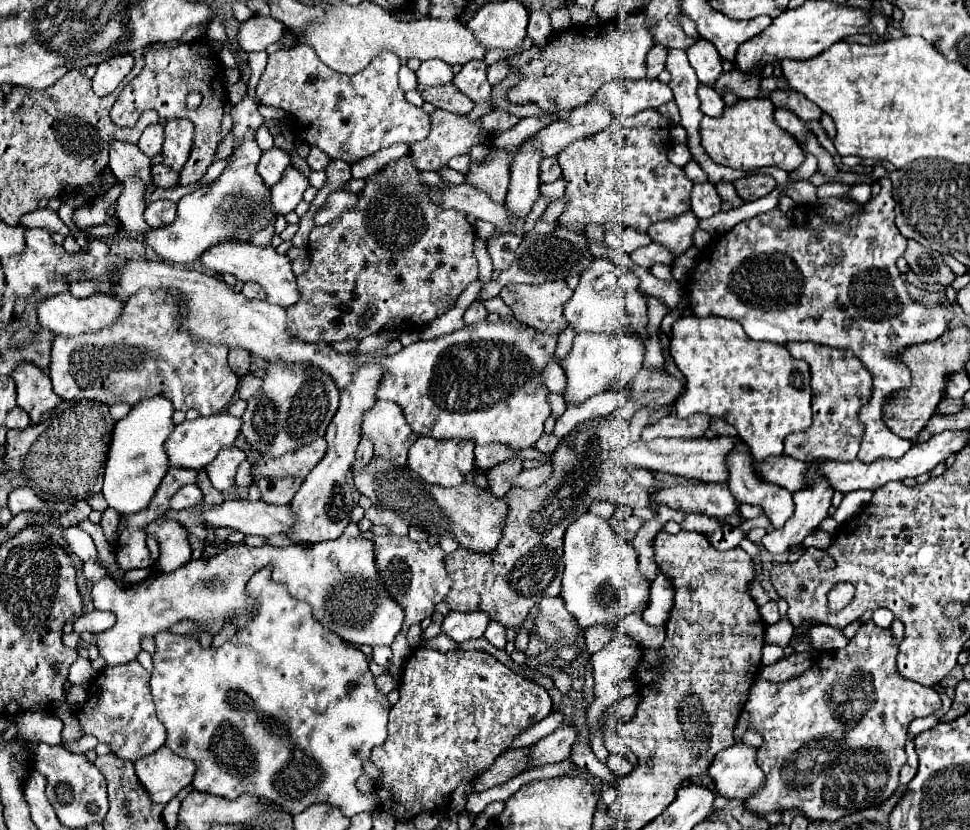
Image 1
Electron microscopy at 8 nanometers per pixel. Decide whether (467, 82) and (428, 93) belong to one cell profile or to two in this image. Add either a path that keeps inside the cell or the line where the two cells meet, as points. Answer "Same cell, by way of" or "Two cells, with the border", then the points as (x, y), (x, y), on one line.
Two cells, with the border (453, 83), (454, 86), (458, 88), (458, 90), (461, 90), (464, 94), (466, 94), (466, 96), (469, 96), (475, 102), (475, 108), (467, 115)

